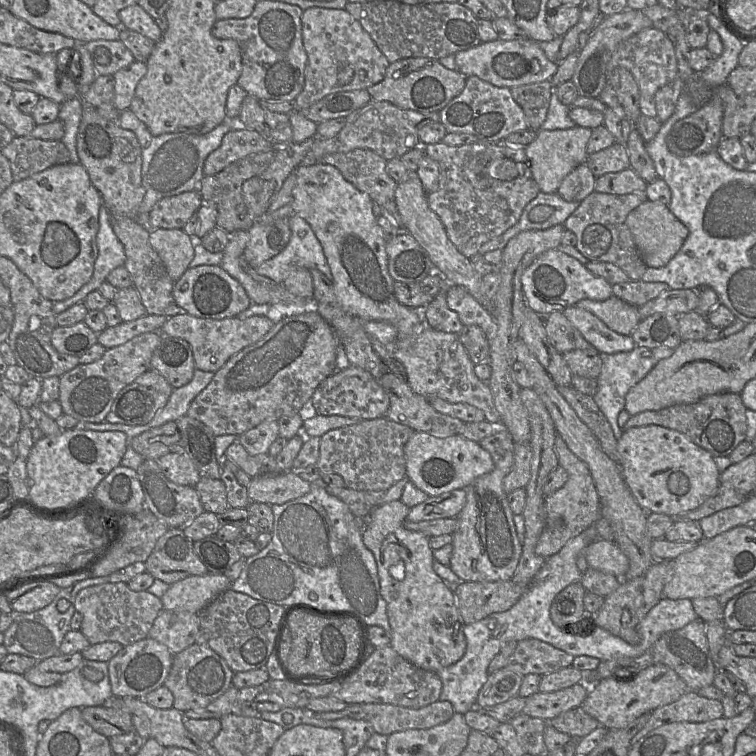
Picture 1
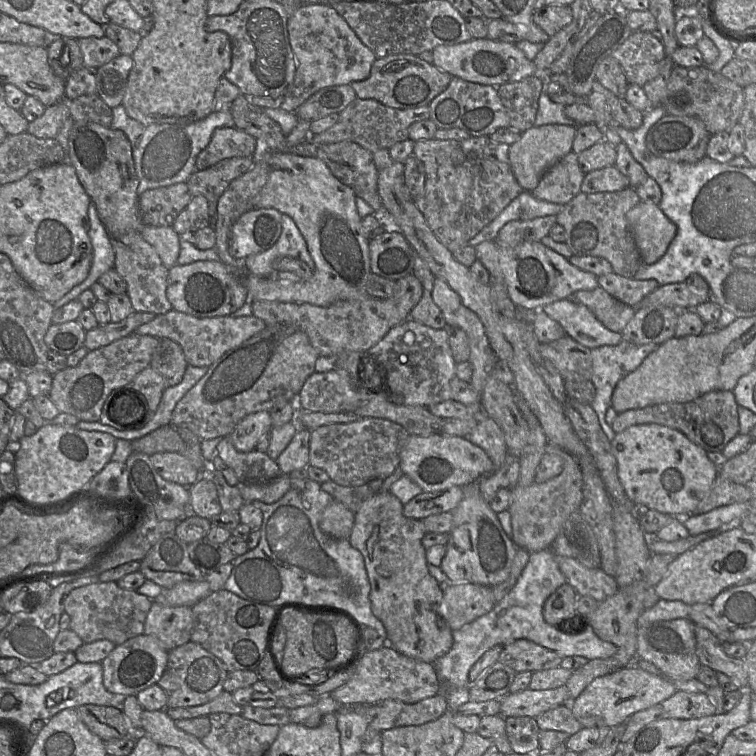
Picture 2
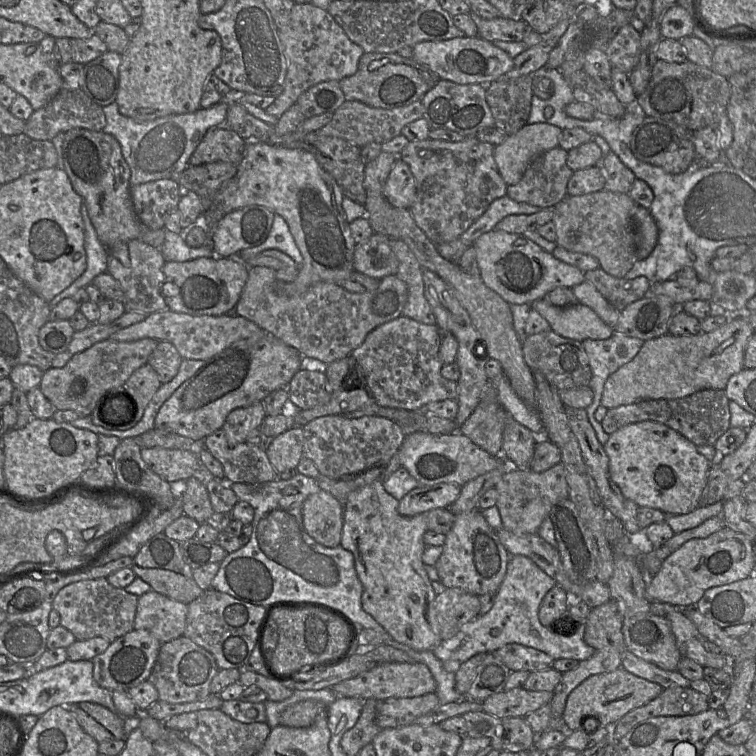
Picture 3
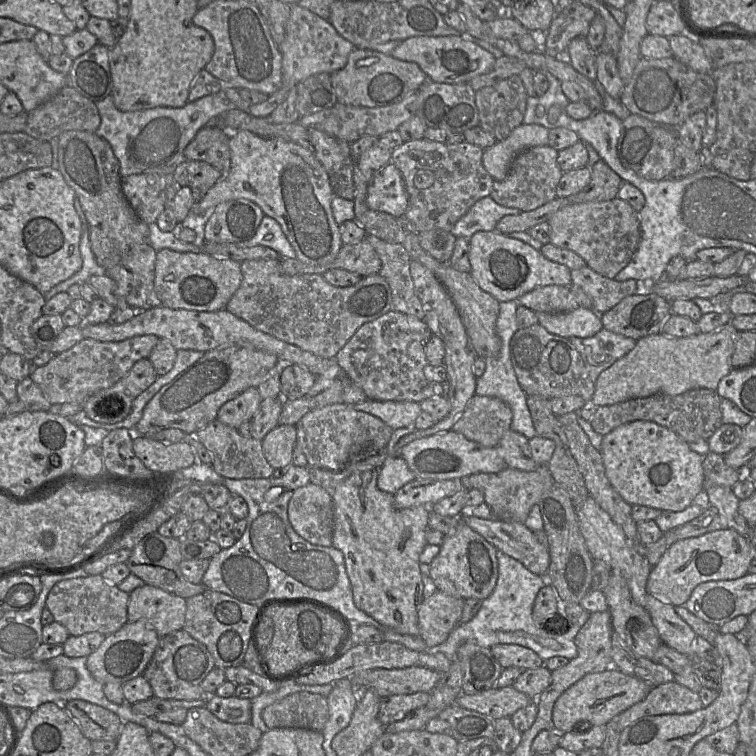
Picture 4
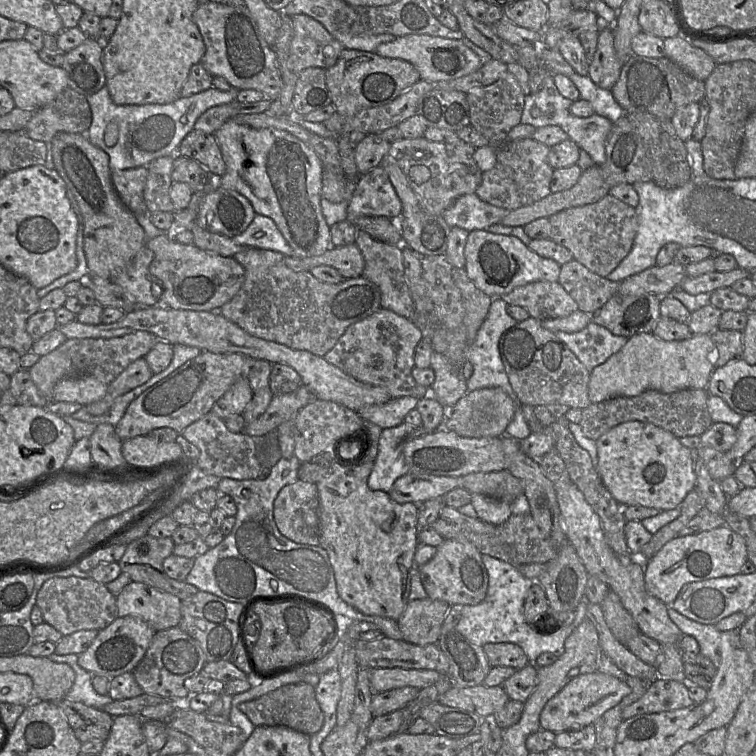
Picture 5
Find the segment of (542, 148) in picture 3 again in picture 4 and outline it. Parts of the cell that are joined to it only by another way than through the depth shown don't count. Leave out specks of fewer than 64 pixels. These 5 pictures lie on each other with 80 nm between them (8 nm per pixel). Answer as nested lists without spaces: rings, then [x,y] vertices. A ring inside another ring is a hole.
[[[523,123],[494,145],[484,148],[483,166],[495,181],[501,181],[507,177],[512,162],[521,152],[537,146],[546,146],[548,142],[548,128]]]

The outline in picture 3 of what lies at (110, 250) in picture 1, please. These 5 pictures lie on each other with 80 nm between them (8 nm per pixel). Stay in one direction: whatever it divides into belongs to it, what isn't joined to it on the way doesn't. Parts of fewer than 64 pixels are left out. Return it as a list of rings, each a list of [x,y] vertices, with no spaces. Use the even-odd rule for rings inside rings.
[[[84,201],[81,205],[81,215],[85,227],[84,246],[87,267],[83,274],[80,275],[69,287],[48,302],[51,307],[55,306],[64,298],[72,297],[80,288],[85,288],[85,286],[92,284],[93,279],[97,275],[107,270],[109,251],[98,239],[95,228],[89,218],[88,210]]]

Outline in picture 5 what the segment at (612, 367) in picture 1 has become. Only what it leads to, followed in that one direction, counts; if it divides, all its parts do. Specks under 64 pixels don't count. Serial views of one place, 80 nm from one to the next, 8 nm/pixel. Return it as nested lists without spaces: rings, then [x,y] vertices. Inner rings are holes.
[[[589,323],[578,332],[554,333],[585,365],[589,372],[619,352],[628,338],[612,334],[606,328]]]

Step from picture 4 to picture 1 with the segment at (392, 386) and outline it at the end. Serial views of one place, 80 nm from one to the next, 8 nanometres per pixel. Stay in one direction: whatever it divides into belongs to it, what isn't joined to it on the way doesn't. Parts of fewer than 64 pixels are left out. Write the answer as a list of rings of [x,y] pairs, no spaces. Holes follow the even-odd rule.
[[[425,328],[415,337],[397,337],[392,355],[403,366],[406,380],[414,392],[428,399],[437,397],[453,403],[470,404],[485,413],[486,421],[499,422],[489,384],[476,375],[476,364],[469,357],[458,333]]]

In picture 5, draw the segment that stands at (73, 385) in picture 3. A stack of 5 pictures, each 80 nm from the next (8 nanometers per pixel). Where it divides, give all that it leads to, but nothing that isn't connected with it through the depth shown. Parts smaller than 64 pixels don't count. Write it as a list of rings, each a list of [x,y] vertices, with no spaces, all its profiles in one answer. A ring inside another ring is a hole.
[[[141,330],[114,338],[70,338],[52,352],[40,356],[27,371],[39,391],[50,401],[55,384],[67,377],[92,376],[109,384],[131,362],[144,357],[157,341],[153,333]]]

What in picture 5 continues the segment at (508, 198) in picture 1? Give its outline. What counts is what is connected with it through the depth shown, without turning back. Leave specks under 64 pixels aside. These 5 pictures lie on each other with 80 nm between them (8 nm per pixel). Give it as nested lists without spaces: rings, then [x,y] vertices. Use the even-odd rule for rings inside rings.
[[[424,137],[401,138],[390,143],[387,153],[403,172],[420,207],[431,215],[441,216],[461,195],[474,193],[482,180],[482,171],[474,160],[477,148],[467,143],[431,142]]]

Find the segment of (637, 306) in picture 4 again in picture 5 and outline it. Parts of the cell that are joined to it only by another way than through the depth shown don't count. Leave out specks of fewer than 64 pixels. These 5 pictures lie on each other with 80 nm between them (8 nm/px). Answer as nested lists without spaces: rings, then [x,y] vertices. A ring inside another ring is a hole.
[[[617,294],[592,314],[592,322],[626,338],[652,333],[661,319],[661,297]]]

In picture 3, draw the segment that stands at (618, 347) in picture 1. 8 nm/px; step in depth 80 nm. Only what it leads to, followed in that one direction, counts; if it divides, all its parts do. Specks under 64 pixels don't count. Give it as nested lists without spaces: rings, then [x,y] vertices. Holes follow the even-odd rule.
[[[541,299],[531,307],[549,322],[553,332],[572,340],[605,340],[614,333],[612,327],[581,303],[559,307]]]

